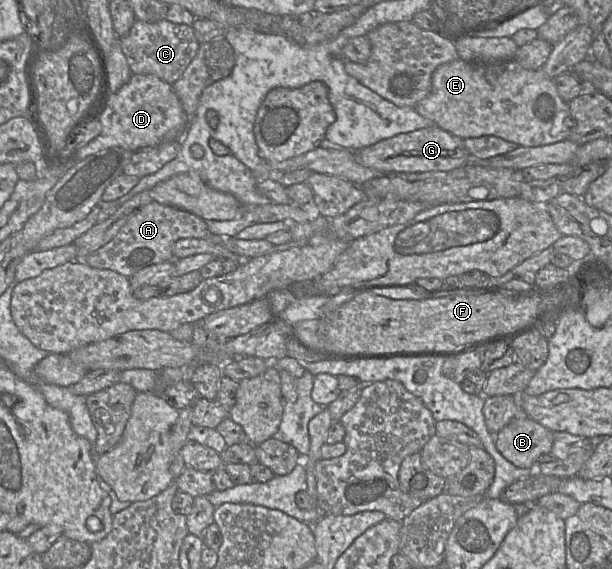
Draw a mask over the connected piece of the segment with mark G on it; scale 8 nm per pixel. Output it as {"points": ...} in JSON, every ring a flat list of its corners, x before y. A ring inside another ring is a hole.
{"points":[[434,125,380,141,355,153,356,160,380,175,452,171,468,163,470,155,464,141]]}

